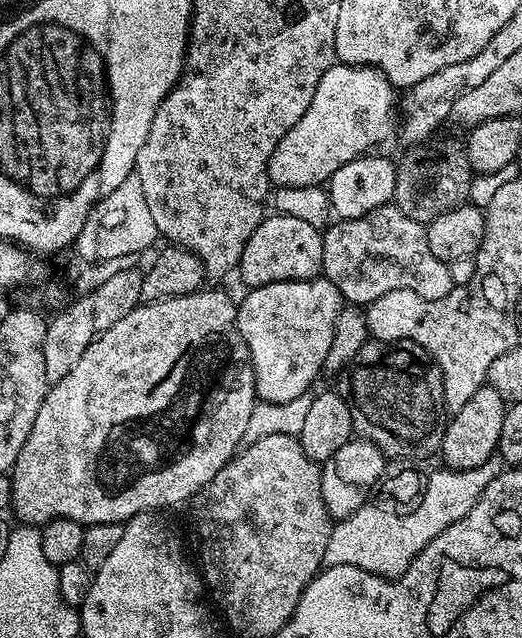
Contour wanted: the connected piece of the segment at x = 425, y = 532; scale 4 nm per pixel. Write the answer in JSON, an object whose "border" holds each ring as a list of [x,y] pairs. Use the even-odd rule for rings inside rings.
{"border":[[[493,455],[481,466],[470,470],[439,467],[427,474],[424,482],[424,498],[416,509],[409,513],[391,513],[389,509],[375,503],[365,503],[361,509],[354,511],[351,517],[343,518],[342,525],[348,533],[368,533],[361,539],[360,558],[355,558],[355,565],[377,577],[395,579],[401,577],[410,567],[410,563],[430,542],[438,539],[446,527],[458,523],[480,501],[482,491],[494,483],[494,479],[506,468],[503,458]]]}

